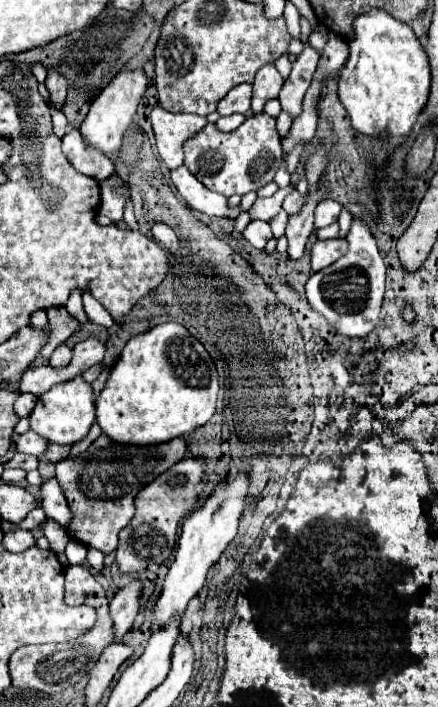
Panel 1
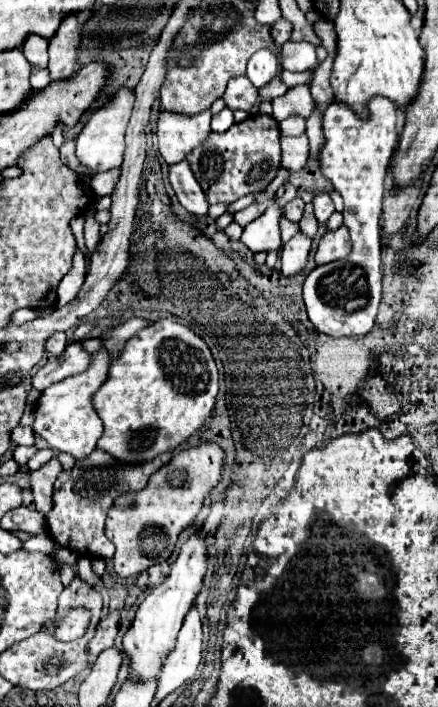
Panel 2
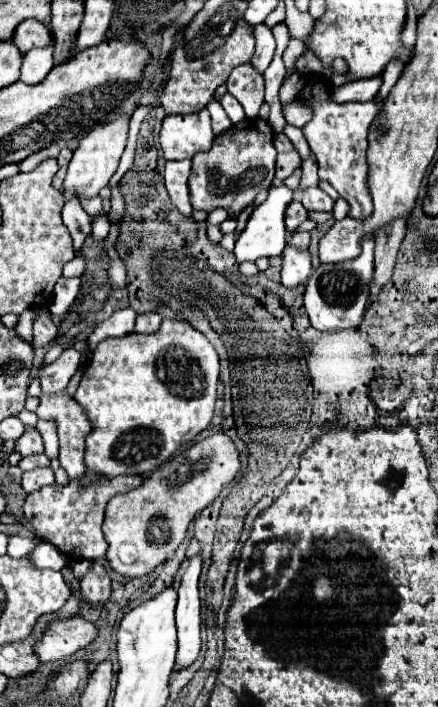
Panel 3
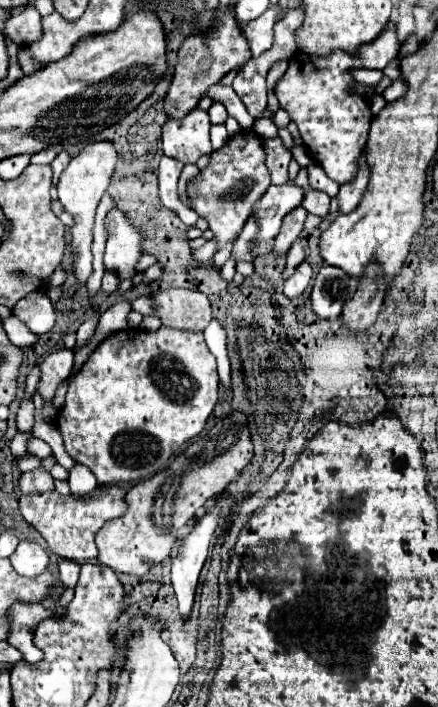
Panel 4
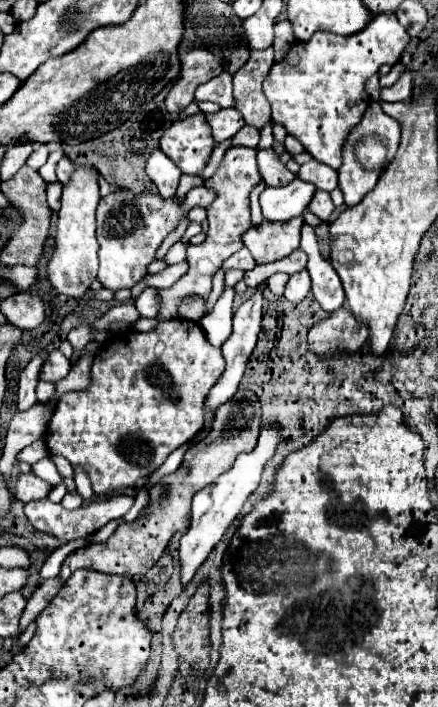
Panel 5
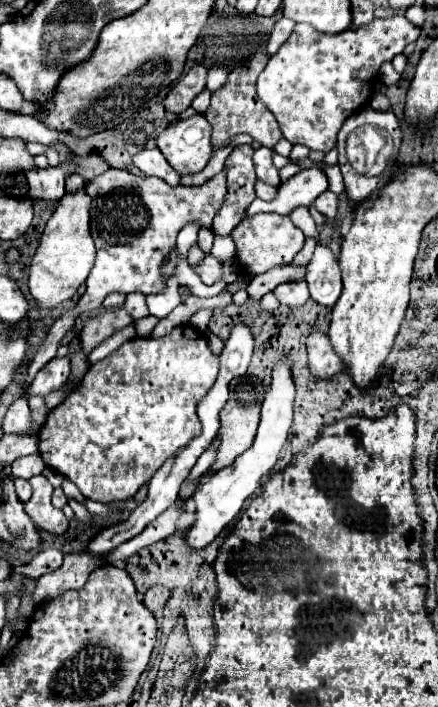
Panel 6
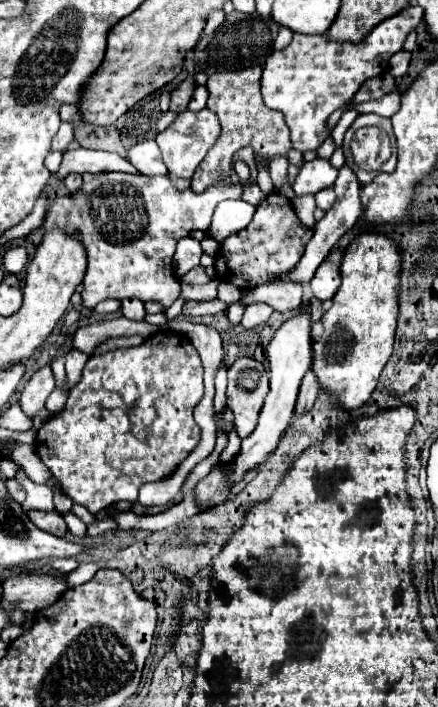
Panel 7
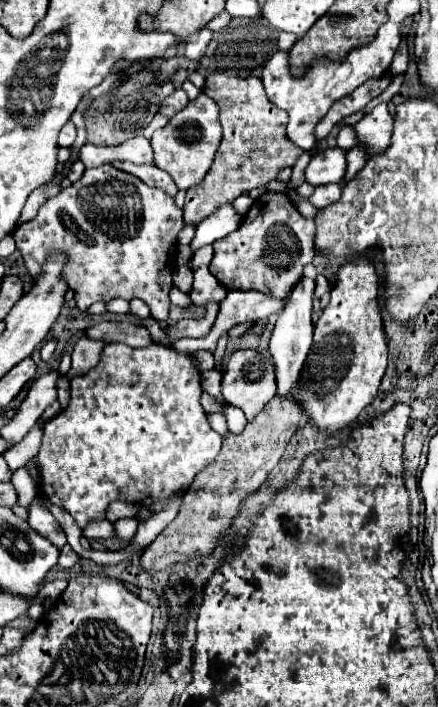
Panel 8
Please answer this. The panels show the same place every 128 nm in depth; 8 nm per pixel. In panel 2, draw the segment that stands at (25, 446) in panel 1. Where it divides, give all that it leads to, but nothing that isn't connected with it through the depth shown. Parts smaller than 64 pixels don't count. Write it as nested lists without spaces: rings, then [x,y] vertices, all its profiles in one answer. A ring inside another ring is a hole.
[[[16,426],[12,430],[12,436],[10,438],[12,438],[14,444],[24,444],[24,446],[34,444],[34,432],[32,432],[30,426]]]

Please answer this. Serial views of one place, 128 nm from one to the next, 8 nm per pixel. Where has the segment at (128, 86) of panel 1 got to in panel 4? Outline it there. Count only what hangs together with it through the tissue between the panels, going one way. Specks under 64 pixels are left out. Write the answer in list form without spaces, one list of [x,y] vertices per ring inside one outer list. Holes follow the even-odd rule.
[[[94,142],[94,144],[86,146],[76,158],[72,158],[72,162],[68,164],[68,168],[62,172],[62,176],[58,180],[58,198],[60,198],[62,206],[66,208],[66,212],[74,218],[74,224],[70,226],[70,254],[74,260],[74,276],[76,276],[78,286],[84,286],[92,274],[94,216],[96,216],[100,198],[108,188],[114,166],[116,166],[114,146],[110,142]]]

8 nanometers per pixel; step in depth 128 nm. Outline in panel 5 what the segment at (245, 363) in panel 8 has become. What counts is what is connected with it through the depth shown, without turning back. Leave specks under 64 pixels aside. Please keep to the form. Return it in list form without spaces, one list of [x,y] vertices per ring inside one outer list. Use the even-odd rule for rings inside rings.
[[[238,390],[228,404],[222,404],[218,408],[212,432],[204,438],[204,442],[190,448],[190,452],[184,454],[184,460],[188,460],[186,470],[176,470],[174,474],[164,476],[158,484],[150,488],[150,504],[146,516],[130,524],[120,524],[106,542],[90,544],[88,548],[80,548],[68,554],[58,572],[58,580],[62,582],[68,580],[68,576],[72,576],[72,572],[80,568],[104,574],[124,574],[124,576],[144,574],[146,570],[150,570],[166,550],[172,534],[180,528],[178,524],[184,524],[186,518],[190,516],[192,496],[198,490],[212,484],[212,480],[216,480],[220,474],[228,472],[238,454],[252,452],[256,448],[258,434],[260,434],[260,402],[254,392]]]

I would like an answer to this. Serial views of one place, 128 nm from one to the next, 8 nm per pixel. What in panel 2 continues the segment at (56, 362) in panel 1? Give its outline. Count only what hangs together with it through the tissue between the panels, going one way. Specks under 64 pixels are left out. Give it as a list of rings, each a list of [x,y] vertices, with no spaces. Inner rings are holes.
[[[58,332],[56,336],[50,336],[48,340],[46,340],[46,350],[50,352],[50,354],[56,354],[56,356],[60,356],[62,352],[64,352],[64,348],[66,348],[66,342],[68,342],[68,338],[66,338],[66,334],[64,332]]]

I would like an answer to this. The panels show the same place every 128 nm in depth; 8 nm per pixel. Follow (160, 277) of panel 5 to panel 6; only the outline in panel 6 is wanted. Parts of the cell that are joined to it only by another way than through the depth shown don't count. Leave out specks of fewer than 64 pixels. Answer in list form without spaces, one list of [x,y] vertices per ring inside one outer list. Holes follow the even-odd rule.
[[[139,292],[128,294],[128,296],[126,296],[126,302],[124,302],[124,310],[130,312],[130,316],[132,316],[134,320],[140,320],[140,318],[148,316],[146,296]]]

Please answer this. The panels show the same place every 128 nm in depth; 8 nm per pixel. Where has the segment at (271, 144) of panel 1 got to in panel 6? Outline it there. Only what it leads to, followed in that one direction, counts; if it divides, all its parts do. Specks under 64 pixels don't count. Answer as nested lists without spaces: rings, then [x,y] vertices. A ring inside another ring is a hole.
[[[238,146],[226,160],[228,196],[212,222],[216,234],[230,234],[230,230],[240,222],[248,204],[256,198],[256,174],[252,164],[252,152],[252,146]],[[206,254],[204,262],[196,268],[204,284],[216,284],[222,278],[222,262],[214,260],[210,254]]]

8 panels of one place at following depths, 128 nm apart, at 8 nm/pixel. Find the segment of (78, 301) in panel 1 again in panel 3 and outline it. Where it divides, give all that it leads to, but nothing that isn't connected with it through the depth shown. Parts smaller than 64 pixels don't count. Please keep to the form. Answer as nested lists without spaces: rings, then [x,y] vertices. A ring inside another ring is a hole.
[[[66,198],[66,204],[62,208],[62,220],[66,224],[66,228],[70,230],[72,234],[72,240],[74,240],[74,248],[80,250],[86,236],[90,234],[90,216],[82,210],[82,206],[72,200],[72,198]],[[60,278],[54,288],[50,312],[54,316],[64,316],[68,312],[68,308],[74,304],[78,290],[80,290],[80,278]]]

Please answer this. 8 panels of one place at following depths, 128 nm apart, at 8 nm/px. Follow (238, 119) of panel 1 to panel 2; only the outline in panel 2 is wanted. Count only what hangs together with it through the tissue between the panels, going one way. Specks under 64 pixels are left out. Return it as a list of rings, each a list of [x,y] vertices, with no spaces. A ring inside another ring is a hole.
[[[224,108],[222,112],[212,116],[212,130],[214,132],[226,132],[232,124],[234,124],[234,116],[232,116],[232,110],[228,110],[228,108]]]

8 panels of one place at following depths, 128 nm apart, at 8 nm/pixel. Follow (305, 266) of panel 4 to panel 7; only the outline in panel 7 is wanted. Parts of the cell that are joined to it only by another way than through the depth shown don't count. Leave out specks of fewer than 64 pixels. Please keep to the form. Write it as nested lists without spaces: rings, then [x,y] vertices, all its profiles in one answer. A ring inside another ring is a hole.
[[[286,282],[286,284],[266,284],[256,288],[242,290],[240,302],[244,306],[250,306],[254,302],[264,302],[272,306],[278,312],[288,312],[300,308],[304,302],[304,288],[298,282]]]

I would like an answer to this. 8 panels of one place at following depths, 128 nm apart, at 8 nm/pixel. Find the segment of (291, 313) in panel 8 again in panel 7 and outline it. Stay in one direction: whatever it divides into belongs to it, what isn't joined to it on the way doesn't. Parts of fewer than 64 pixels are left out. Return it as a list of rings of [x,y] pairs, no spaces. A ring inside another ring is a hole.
[[[304,302],[302,308],[298,312],[294,312],[294,316],[290,316],[274,334],[274,338],[270,340],[266,354],[270,360],[270,392],[264,400],[262,412],[260,412],[260,420],[258,426],[254,428],[254,432],[242,440],[242,448],[238,452],[238,456],[234,458],[232,464],[232,474],[230,474],[230,482],[236,484],[244,478],[244,474],[252,468],[256,468],[256,464],[272,450],[276,450],[284,430],[290,426],[292,422],[292,412],[294,412],[294,404],[296,404],[296,396],[302,384],[304,374],[310,370],[310,356],[312,356],[312,336],[310,336],[310,302]]]

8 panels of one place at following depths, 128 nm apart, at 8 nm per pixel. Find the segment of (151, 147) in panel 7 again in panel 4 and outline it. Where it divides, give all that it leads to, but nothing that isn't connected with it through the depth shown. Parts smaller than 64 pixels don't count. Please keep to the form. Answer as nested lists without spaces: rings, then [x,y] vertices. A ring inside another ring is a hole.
[[[162,156],[160,158],[160,166],[158,166],[158,184],[160,184],[160,200],[166,208],[174,210],[178,214],[178,218],[186,224],[186,226],[196,226],[198,214],[196,212],[188,212],[188,208],[180,202],[178,198],[178,178],[182,172],[184,164],[180,160]]]

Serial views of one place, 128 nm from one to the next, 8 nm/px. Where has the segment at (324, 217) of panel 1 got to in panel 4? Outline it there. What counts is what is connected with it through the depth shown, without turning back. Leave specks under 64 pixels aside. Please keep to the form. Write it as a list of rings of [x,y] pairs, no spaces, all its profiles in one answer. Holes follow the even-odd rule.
[[[308,188],[302,206],[308,210],[308,214],[316,214],[316,216],[324,218],[324,216],[328,216],[328,210],[330,210],[330,196],[320,190]]]

